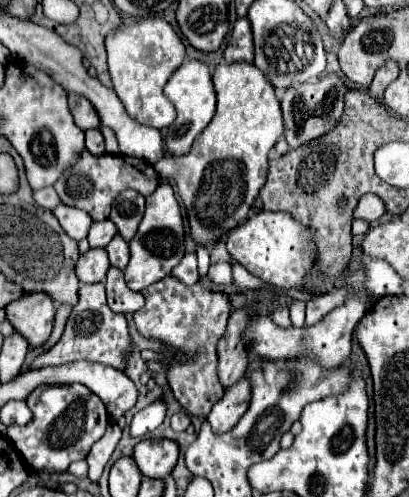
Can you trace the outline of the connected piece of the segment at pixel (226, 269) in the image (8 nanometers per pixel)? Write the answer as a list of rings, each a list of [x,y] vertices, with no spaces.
[[[219,262],[219,264],[211,264],[207,278],[217,284],[217,286],[225,286],[233,282],[233,274],[231,274],[231,266],[227,262]]]

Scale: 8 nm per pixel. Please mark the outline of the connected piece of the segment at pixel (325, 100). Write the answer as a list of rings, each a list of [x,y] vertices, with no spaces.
[[[329,74],[317,82],[305,82],[305,84],[293,86],[285,92],[285,98],[281,102],[281,112],[285,122],[285,140],[291,150],[327,134],[339,122],[343,114],[345,92],[347,92],[345,84],[335,74]]]

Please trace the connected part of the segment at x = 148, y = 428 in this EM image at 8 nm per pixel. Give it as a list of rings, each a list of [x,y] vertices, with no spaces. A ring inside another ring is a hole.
[[[157,398],[153,404],[149,404],[147,408],[139,410],[133,416],[131,436],[145,436],[147,432],[153,432],[163,424],[165,414],[167,414],[167,402],[163,398]]]

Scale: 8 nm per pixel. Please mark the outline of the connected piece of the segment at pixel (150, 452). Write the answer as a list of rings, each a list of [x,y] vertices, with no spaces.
[[[143,440],[135,446],[133,458],[143,476],[165,478],[177,464],[179,446],[175,440]]]

